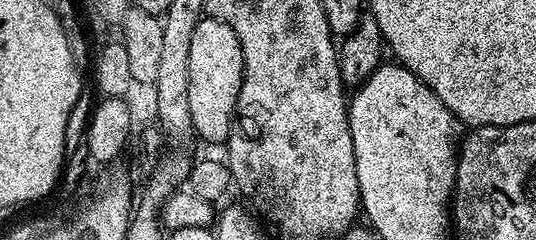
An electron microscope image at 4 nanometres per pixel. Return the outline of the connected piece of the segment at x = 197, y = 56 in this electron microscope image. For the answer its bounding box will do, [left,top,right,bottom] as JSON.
[189,20,245,145]

